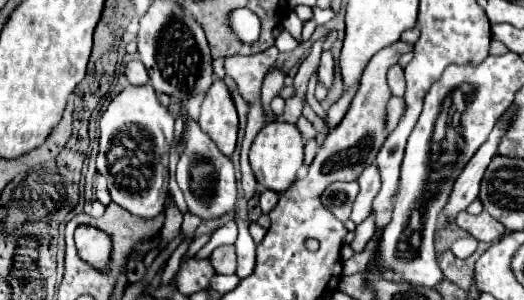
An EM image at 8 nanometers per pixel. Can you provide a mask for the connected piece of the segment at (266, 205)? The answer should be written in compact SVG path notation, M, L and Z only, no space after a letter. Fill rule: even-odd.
M265 190L261 194L261 210L263 210L263 214L269 214L277 206L277 202L279 202L279 194L273 194L271 190Z

